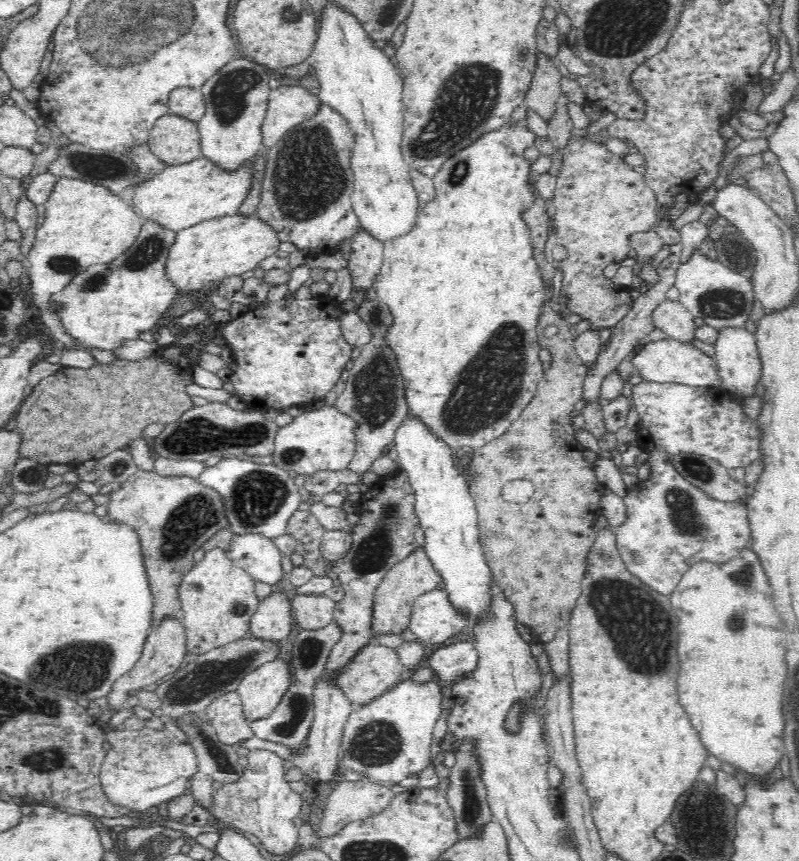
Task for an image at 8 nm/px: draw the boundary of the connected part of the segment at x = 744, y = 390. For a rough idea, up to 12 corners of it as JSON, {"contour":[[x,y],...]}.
{"contour":[[724,326],[713,346],[721,388],[756,395],[760,364],[752,333]]}

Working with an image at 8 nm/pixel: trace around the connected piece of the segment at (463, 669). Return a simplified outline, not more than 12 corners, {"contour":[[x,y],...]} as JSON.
{"contour":[[468,641],[431,647],[425,657],[446,688],[477,667]]}

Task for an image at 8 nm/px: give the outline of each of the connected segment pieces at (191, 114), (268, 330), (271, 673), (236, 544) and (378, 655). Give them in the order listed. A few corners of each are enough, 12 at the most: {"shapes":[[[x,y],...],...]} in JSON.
{"shapes":[[[200,88],[170,93],[170,114],[196,123],[205,113]],[[328,295],[222,324],[247,409],[324,399],[357,349]],[[285,658],[242,676],[235,691],[246,722],[270,717],[292,682]],[[258,534],[234,535],[227,555],[255,583],[285,577],[283,554]],[[368,644],[337,684],[355,707],[384,694],[408,669],[392,648]]]}

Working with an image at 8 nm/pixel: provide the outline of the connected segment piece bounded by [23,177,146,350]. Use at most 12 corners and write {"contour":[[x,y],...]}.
{"contour":[[57,177],[23,257],[39,324],[72,275],[112,262],[146,220],[125,195]]}

